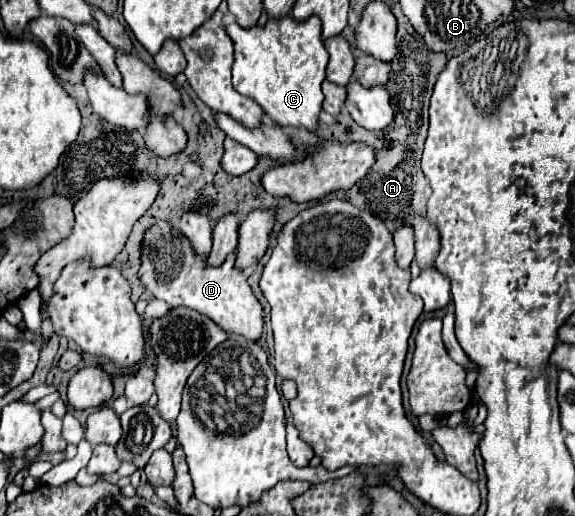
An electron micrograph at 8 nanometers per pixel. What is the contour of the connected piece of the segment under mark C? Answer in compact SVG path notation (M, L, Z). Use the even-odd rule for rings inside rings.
M286 16L280 20L268 20L264 28L240 28L236 22L226 24L226 32L234 40L234 64L232 86L238 94L262 106L278 126L318 130L318 114L322 110L324 94L322 82L326 80L328 52L322 42L322 28L318 18L296 22Z

